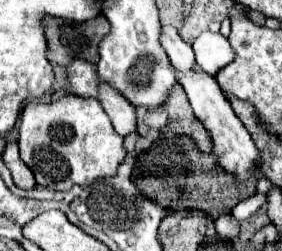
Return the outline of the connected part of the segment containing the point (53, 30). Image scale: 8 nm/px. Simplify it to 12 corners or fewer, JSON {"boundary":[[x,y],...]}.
{"boundary":[[44,16],[48,60],[98,62],[104,16],[76,26]]}

